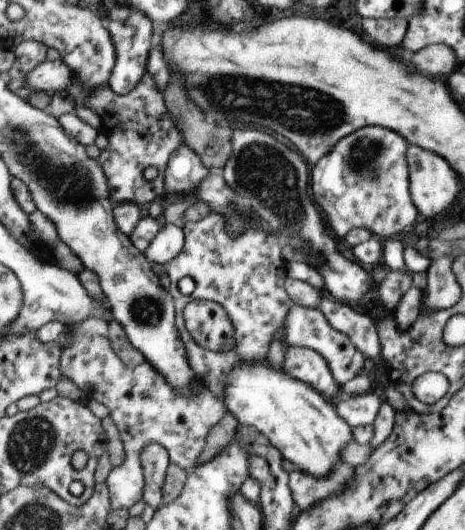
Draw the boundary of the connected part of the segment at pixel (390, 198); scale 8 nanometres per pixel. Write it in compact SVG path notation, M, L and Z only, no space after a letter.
M366 127L350 133L350 137L343 137L337 143L338 145L330 148L321 160L311 167L314 201L325 214L326 225L329 225L330 231L342 239L350 229L363 227L372 235L388 238L414 228L419 218L418 210L414 207L408 191L408 168L405 158L408 143L405 138L384 127Z

